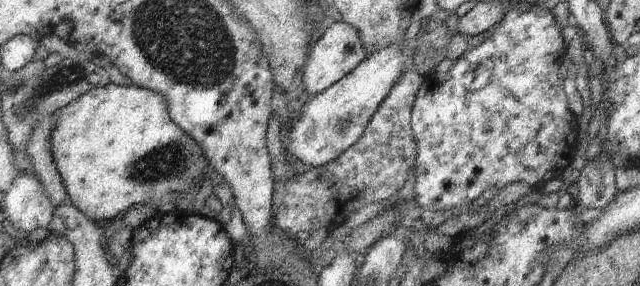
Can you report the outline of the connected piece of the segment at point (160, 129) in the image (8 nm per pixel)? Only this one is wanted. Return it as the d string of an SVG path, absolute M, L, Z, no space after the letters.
M109 83L102 88L93 88L87 93L81 95L77 99L74 99L65 105L64 108L57 111L57 117L55 121L55 129L51 132L50 142L48 150L51 157L56 164L56 170L60 175L61 183L66 189L69 201L77 208L81 213L84 213L89 219L94 219L99 222L103 219L113 219L116 215L119 215L121 211L129 209L129 207L143 208L145 205L156 205L158 211L171 208L171 199L181 193L181 191L187 191L191 187L191 183L203 173L203 169L209 165L205 152L199 147L199 144L190 136L187 135L171 118L168 112L166 99L160 94L154 91L140 88L139 86L118 86L113 83Z

